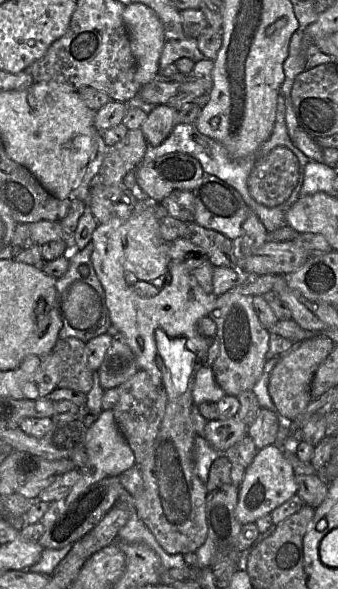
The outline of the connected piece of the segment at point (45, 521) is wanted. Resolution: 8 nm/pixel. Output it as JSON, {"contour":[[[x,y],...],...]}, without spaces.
{"contour":[[[112,409],[103,410],[94,424],[88,428],[84,449],[88,455],[88,461],[85,466],[81,467],[81,476],[65,495],[50,503],[47,512],[40,520],[45,530],[54,525],[67,511],[71,503],[90,485],[107,477],[120,476],[121,473],[136,464],[134,452],[120,432]]]}

